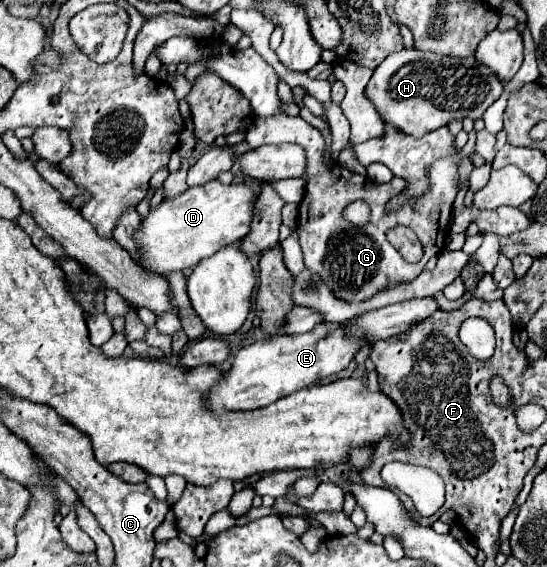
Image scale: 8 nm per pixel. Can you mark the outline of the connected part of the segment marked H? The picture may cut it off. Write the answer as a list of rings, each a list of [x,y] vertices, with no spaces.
[[[416,48],[390,54],[376,70],[366,86],[366,96],[372,100],[382,120],[394,124],[400,132],[414,138],[446,126],[450,120],[472,118],[478,120],[494,104],[504,86],[488,66],[476,62],[476,58],[442,56],[434,52],[420,52]]]

